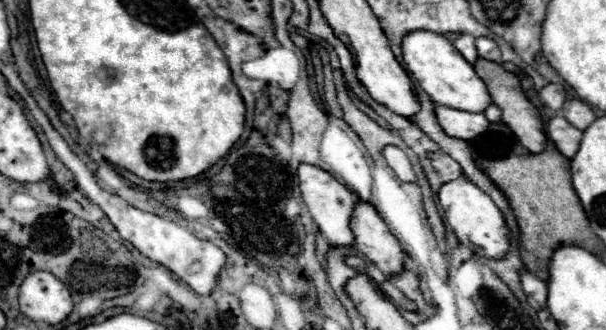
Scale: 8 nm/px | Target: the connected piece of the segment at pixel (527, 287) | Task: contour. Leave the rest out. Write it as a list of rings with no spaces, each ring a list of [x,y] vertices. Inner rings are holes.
[[[523,272],[521,274],[521,284],[523,284],[523,290],[527,294],[527,302],[535,310],[547,306],[547,284],[543,280],[533,276],[531,272]]]

